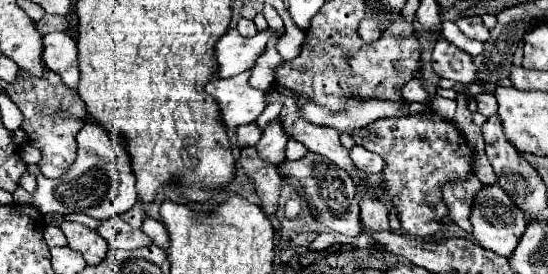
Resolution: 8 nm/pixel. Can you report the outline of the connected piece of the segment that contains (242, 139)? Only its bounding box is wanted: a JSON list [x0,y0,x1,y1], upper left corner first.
[237,124,261,148]

